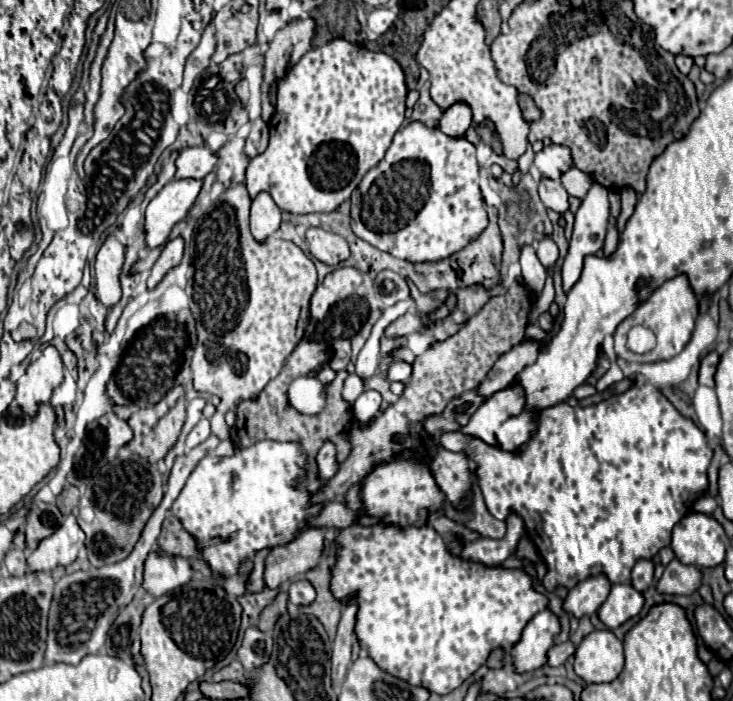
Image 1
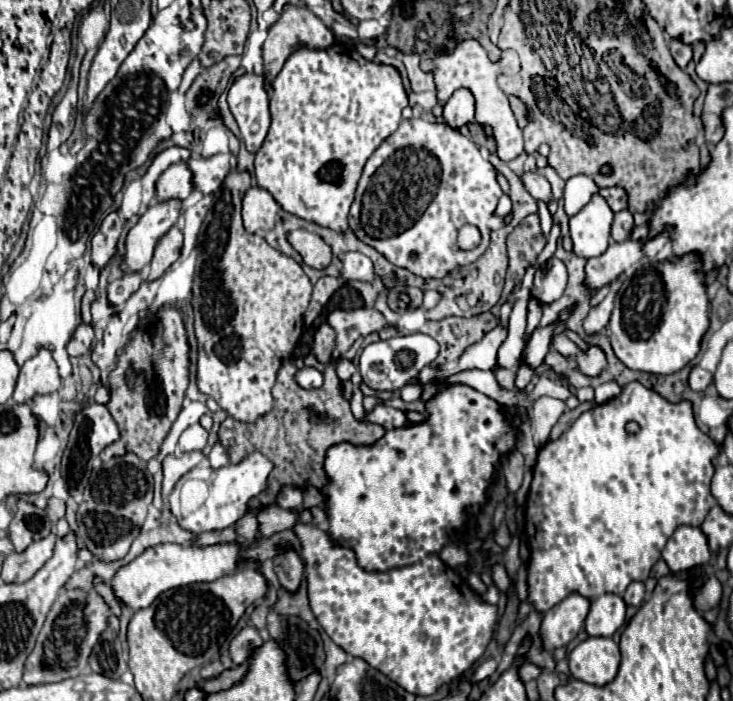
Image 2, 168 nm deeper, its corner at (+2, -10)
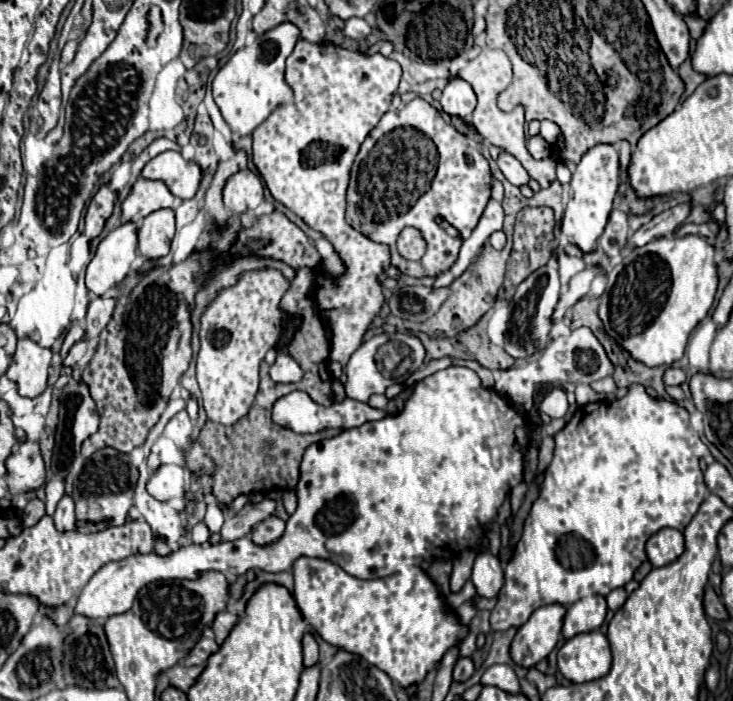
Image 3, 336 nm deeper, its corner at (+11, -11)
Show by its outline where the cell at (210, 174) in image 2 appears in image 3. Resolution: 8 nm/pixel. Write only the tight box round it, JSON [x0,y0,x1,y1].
[141,151,201,199]

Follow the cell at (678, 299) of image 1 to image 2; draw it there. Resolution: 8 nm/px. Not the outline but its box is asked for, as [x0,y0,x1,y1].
[608,254,708,374]

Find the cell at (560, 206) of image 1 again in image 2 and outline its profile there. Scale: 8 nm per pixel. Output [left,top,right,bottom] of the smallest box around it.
[522,174,552,204]

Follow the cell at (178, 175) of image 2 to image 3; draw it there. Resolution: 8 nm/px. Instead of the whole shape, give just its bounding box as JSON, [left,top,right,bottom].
[121,177,175,225]

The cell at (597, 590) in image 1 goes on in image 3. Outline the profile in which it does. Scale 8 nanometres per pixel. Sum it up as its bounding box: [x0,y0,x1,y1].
[511,605,565,669]

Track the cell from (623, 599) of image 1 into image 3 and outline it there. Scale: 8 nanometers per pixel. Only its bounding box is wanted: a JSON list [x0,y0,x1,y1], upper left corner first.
[561,595,607,639]

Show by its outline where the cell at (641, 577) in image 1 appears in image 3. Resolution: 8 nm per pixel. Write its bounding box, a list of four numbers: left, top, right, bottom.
[605,589,627,611]

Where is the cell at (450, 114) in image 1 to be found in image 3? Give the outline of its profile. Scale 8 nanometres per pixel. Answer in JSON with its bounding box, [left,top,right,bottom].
[439,77,477,122]

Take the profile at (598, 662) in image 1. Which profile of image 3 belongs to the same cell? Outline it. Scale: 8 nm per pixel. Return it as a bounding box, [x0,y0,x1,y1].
[557,631,611,683]

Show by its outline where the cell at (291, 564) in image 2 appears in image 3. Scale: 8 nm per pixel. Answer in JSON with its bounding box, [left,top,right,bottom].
[251,515,285,545]

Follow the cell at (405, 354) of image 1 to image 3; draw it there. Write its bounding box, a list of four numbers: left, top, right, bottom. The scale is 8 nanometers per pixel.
[345,333,423,401]

